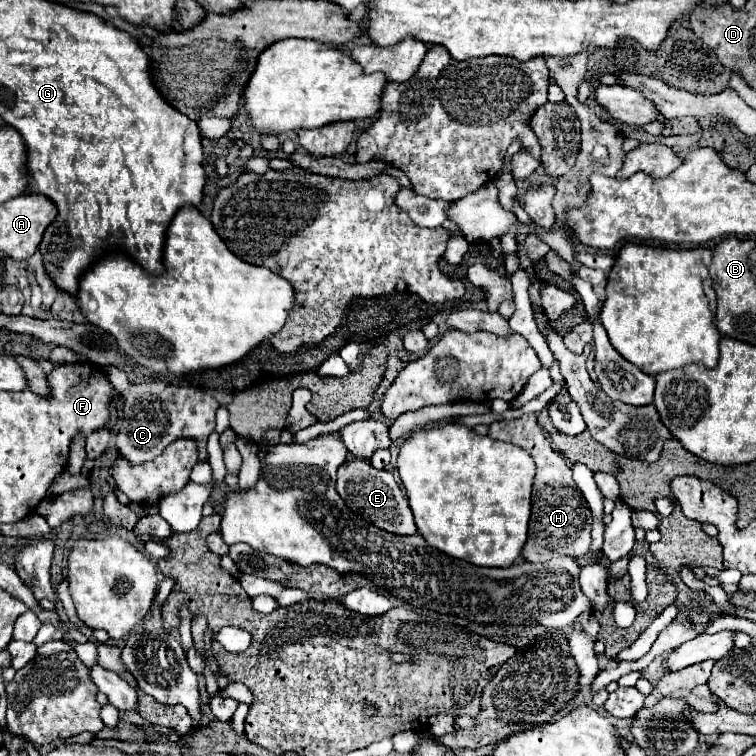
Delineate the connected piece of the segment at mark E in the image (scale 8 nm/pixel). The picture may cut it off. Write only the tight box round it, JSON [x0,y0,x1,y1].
[336,460,416,536]

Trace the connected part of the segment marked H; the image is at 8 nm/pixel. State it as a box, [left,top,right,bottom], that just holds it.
[488,414,592,562]

